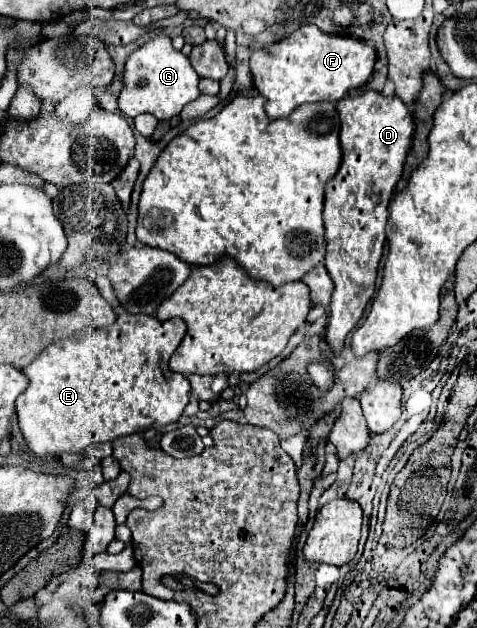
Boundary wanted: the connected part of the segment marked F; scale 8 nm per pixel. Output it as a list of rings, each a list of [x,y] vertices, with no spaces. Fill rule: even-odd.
[[[308,24],[300,26],[288,38],[270,46],[254,50],[250,56],[250,72],[256,90],[266,98],[268,118],[286,118],[296,106],[304,102],[332,102],[336,104],[350,90],[362,88],[374,70],[376,52],[364,40],[350,36],[324,34],[320,28]]]

